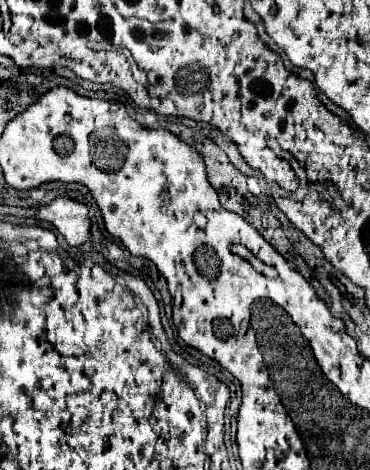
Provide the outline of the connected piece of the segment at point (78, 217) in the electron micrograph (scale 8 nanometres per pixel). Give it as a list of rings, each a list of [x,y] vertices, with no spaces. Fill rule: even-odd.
[[[55,198],[51,204],[41,206],[37,218],[51,222],[65,236],[69,246],[81,246],[91,232],[87,206],[71,198]]]

